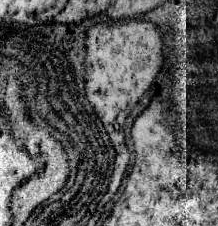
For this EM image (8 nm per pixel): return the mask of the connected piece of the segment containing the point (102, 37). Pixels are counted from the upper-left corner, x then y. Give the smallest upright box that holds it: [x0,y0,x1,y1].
[85,21,163,203]

